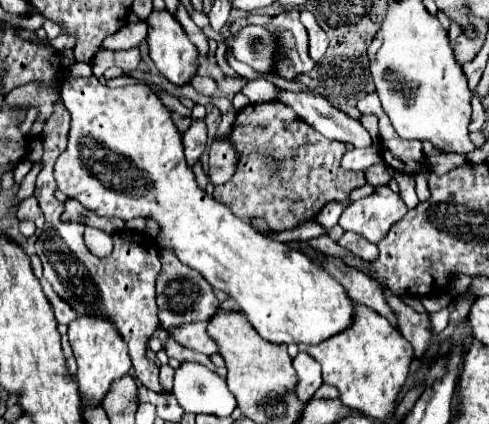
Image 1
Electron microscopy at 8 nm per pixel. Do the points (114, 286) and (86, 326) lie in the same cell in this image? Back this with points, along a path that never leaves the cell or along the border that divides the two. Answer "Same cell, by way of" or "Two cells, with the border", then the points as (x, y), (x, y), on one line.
Two cells, with the border (78, 316), (104, 315), (106, 318), (111, 318), (121, 332), (122, 338), (126, 341), (126, 346), (129, 348), (132, 367)

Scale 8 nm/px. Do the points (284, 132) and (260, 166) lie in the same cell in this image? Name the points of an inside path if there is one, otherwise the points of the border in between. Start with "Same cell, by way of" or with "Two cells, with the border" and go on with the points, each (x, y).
Same cell, by way of (269, 149)

